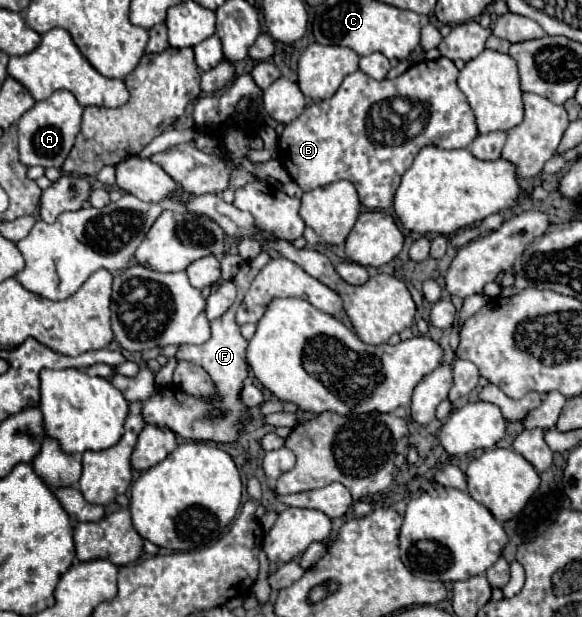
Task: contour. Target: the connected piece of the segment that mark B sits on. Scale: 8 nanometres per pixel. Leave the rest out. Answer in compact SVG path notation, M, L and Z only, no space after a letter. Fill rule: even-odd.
M448 58L438 60L424 60L420 64L410 66L404 74L400 74L394 80L374 80L368 78L362 70L356 70L348 74L338 88L338 92L330 100L320 100L310 106L290 124L284 126L280 138L278 138L278 160L288 170L292 180L304 190L316 190L326 184L332 184L336 180L350 180L360 196L360 202L370 208L390 208L394 194L400 186L400 180L404 172L412 166L416 154L422 146L438 146L444 150L456 150L456 148L468 148L468 144L478 136L474 114L464 98L464 94L456 86L458 68ZM392 98L406 98L410 106L416 110L416 120L404 122L404 132L386 132L386 100Z

